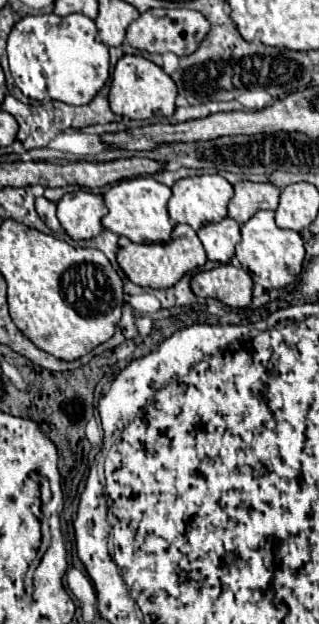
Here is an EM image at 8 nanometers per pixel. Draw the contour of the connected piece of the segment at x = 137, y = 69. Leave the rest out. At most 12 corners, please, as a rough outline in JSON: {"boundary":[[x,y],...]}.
{"boundary":[[123,55],[109,87],[111,111],[167,119],[173,79],[143,55]]}

